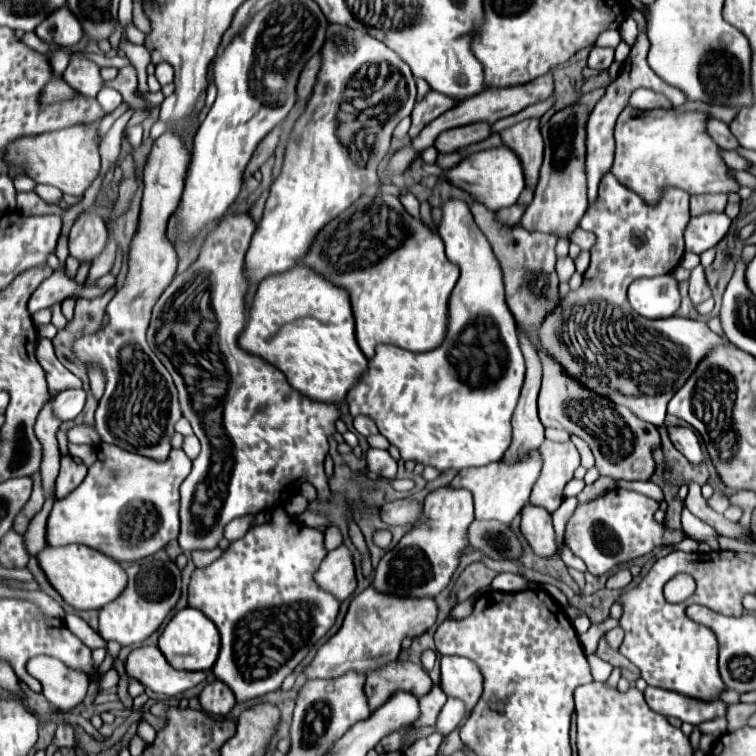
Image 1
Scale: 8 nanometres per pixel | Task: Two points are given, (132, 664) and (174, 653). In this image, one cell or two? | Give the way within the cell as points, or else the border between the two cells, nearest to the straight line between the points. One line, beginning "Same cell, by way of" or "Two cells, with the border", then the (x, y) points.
Two cells, with the border (157, 646), (164, 655), (164, 658), (175, 669), (206, 672)

